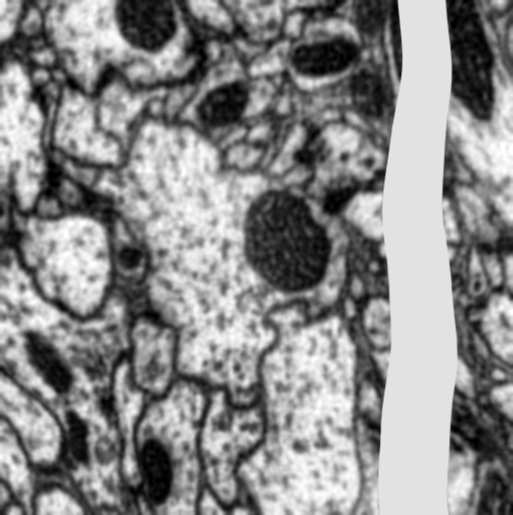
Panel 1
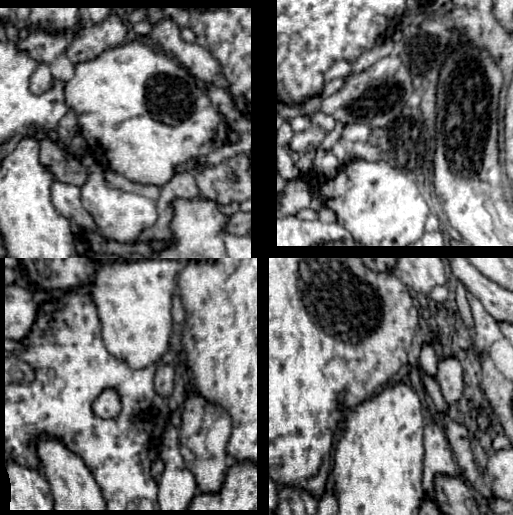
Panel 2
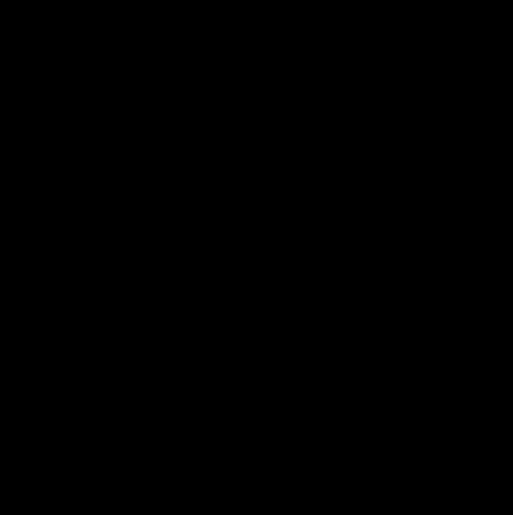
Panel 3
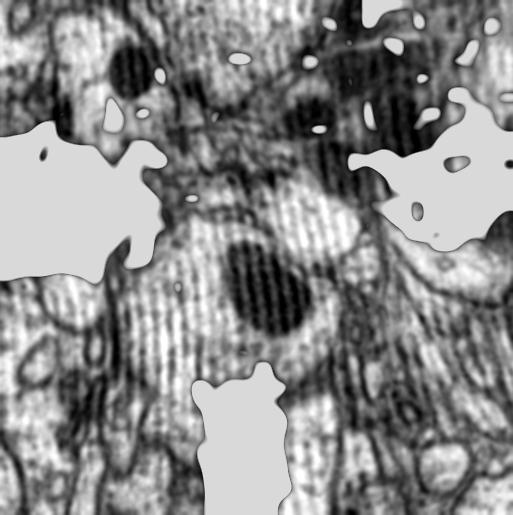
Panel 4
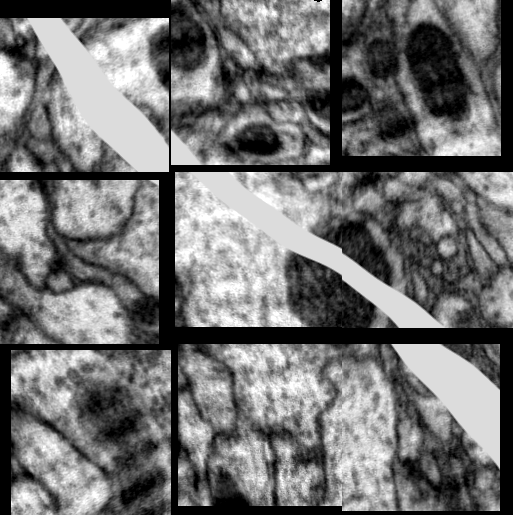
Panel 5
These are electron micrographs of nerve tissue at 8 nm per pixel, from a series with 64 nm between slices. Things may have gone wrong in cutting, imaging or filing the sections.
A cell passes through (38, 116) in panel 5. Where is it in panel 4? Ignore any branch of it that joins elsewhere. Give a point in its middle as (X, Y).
(23, 14)

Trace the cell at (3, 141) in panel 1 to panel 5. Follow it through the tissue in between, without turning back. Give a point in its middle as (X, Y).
(11, 211)

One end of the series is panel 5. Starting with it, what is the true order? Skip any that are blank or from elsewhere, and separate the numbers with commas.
5, 1, 2, 4

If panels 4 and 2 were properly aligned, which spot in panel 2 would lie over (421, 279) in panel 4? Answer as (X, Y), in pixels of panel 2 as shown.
(491, 280)

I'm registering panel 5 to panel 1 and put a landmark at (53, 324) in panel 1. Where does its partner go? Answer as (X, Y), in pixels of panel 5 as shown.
(116, 376)

